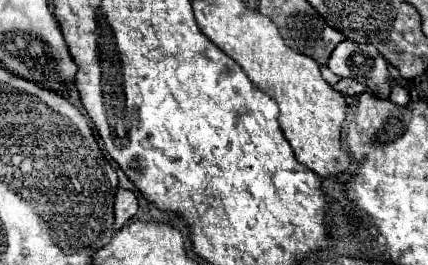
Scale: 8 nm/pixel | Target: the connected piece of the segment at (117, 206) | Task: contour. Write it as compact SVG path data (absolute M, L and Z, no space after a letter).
M118 190L116 200L114 200L114 230L120 230L126 226L132 216L138 212L138 198L130 190Z

